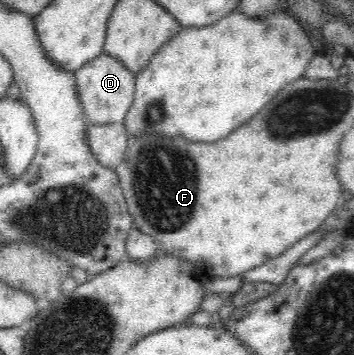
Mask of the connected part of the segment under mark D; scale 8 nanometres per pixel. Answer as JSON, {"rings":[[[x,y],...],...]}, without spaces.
{"rings":[[[102,53],[75,73],[75,92],[89,125],[122,123],[133,103],[135,75],[119,60]]]}

